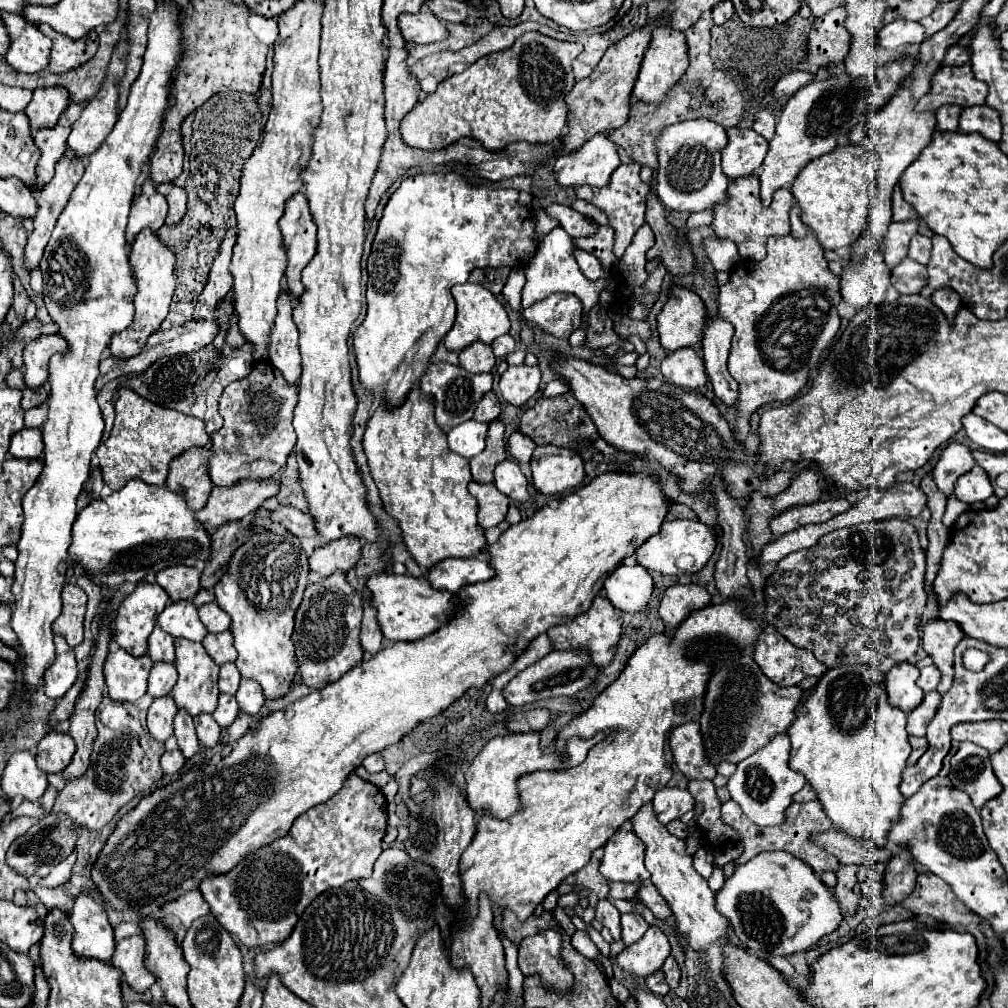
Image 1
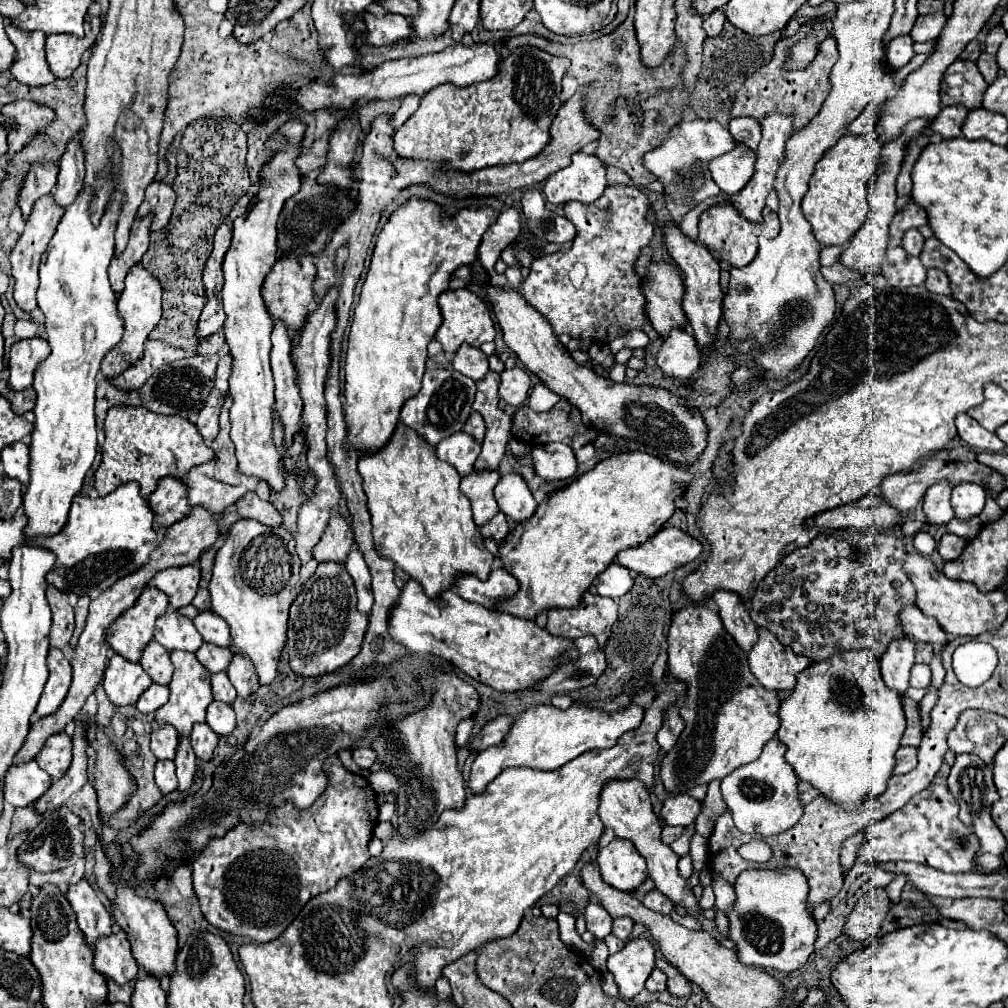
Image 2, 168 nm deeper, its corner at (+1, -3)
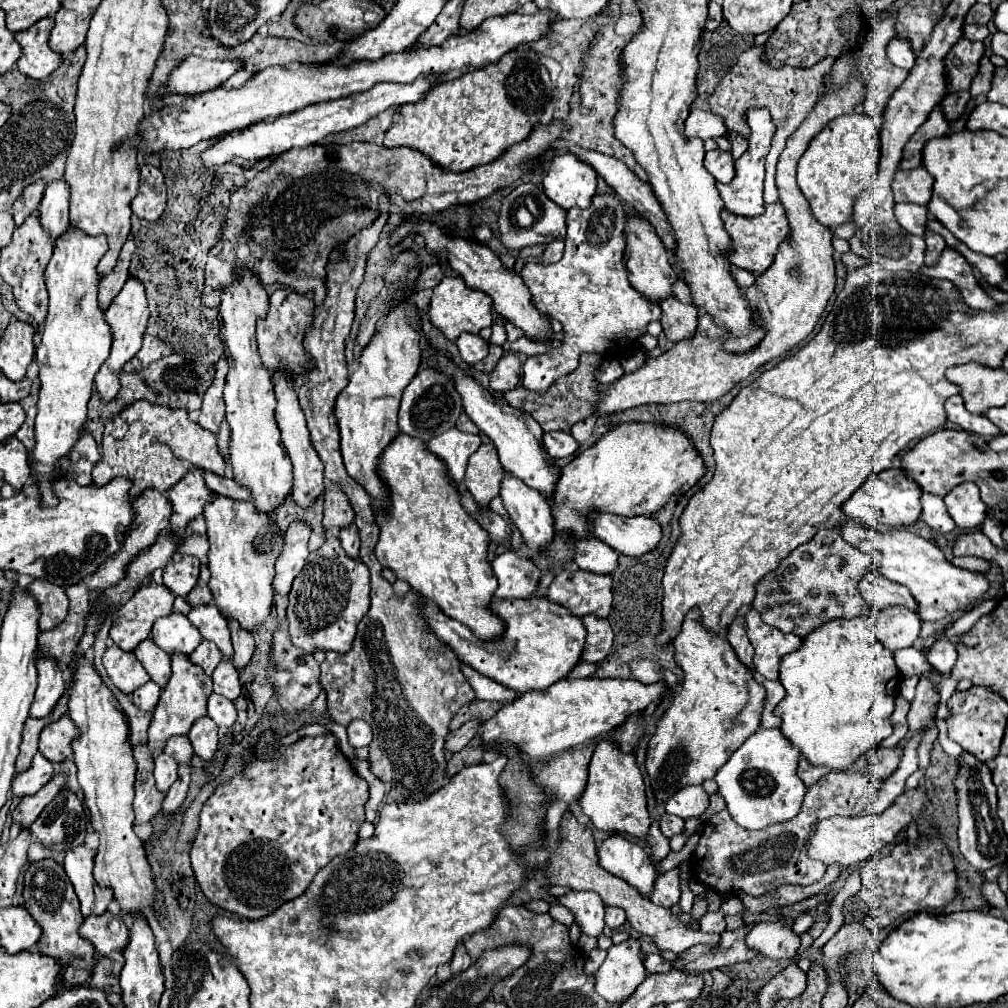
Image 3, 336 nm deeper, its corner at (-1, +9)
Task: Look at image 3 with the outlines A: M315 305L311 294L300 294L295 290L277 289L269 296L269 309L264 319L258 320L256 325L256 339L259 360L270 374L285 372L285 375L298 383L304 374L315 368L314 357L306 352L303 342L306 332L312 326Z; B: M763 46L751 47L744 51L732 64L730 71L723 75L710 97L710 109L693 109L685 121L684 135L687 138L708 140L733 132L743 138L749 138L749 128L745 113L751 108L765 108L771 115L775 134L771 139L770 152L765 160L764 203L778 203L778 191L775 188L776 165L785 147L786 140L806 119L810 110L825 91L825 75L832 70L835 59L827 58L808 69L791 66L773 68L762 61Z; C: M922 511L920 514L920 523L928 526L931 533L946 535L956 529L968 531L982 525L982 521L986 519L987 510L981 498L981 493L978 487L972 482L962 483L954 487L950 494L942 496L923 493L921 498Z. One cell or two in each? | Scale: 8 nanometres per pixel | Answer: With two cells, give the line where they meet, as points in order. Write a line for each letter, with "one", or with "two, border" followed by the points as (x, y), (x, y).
A: one
B: two, border (709, 110), (719, 116), (727, 131)
C: two, border (944, 498), (943, 502), (946, 512), (953, 520), (955, 526)

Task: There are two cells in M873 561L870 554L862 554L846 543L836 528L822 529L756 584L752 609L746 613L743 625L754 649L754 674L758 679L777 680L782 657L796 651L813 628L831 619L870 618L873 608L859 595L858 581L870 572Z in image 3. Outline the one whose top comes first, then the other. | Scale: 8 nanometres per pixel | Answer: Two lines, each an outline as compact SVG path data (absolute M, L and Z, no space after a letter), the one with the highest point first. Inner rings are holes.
M836 528L822 529L808 543L803 543L792 550L787 557L780 561L778 568L769 571L755 587L755 597L752 608L759 613L764 623L776 627L782 633L795 633L803 638L806 634L831 619L848 619L852 617L870 618L873 608L863 602L859 595L858 581L870 572L874 558L870 554L862 554L855 547L851 547L846 540L839 536Z
M754 608L746 613L743 625L754 649L754 674L758 679L777 680L780 660L787 653L796 651L802 644L802 638L767 625Z

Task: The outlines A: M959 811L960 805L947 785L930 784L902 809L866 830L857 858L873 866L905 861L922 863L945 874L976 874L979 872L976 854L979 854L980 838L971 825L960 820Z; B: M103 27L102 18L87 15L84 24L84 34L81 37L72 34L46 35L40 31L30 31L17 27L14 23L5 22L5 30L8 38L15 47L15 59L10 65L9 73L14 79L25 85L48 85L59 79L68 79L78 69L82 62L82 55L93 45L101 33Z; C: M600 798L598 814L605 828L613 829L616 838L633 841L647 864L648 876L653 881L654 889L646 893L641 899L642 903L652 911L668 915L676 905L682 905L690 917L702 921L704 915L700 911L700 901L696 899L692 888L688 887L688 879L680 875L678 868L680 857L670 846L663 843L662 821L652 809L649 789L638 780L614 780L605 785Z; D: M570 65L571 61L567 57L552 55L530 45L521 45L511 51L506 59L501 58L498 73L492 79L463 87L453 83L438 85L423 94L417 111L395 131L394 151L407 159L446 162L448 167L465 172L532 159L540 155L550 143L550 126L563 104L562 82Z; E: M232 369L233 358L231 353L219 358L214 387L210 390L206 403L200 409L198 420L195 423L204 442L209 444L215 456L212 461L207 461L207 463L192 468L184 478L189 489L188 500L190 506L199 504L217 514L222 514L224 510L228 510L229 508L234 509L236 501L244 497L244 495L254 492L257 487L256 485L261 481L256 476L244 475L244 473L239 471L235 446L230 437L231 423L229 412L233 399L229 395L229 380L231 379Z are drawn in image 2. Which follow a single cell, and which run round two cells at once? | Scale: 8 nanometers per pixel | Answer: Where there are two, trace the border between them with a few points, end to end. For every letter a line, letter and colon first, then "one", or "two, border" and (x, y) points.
A: one
B: two, border (47, 35), (44, 42), (45, 60), (49, 70), (57, 77)
C: two, border (654, 888), (659, 890), (674, 906)
D: one
E: two, border (228, 393), (220, 407), (218, 432), (210, 444)

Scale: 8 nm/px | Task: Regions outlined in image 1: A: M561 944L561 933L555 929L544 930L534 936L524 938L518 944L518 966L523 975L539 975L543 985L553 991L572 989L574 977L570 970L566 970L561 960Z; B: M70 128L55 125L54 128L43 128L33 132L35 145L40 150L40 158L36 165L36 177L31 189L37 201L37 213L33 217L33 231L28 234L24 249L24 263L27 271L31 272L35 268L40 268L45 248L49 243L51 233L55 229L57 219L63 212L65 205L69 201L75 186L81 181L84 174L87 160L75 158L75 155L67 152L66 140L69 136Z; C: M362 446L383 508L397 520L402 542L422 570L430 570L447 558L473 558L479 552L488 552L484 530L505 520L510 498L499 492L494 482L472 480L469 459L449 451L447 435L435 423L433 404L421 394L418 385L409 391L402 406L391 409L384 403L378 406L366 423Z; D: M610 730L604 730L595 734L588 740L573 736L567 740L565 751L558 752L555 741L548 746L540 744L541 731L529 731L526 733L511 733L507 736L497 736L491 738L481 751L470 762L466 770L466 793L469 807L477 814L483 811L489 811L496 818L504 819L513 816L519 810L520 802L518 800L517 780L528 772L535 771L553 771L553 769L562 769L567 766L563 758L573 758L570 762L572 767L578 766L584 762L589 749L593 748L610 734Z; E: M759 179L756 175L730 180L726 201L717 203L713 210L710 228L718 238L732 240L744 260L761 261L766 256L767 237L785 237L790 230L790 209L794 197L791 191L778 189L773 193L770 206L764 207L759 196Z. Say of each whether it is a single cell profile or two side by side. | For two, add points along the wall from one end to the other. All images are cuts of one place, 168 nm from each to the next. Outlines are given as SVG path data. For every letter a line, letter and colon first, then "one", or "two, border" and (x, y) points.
A: one
B: two, border (68, 153), (56, 163), (52, 177), (35, 195)
C: two, border (471, 480), (468, 482), (467, 489), (476, 500), (477, 522), (484, 529)
D: one
E: one

